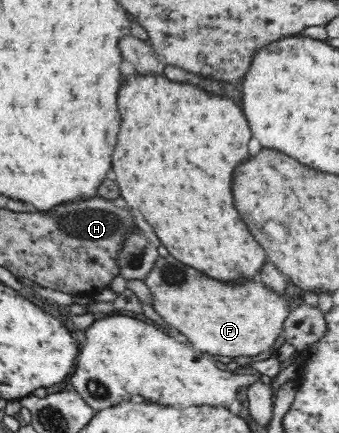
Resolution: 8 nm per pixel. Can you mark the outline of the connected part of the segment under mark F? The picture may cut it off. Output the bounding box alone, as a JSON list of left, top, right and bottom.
[145,254,291,357]

